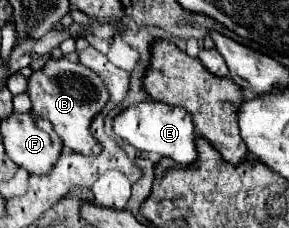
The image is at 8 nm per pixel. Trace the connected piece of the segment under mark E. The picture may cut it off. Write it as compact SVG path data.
M143 100L139 104L131 104L129 108L125 108L113 118L113 132L141 152L147 152L147 154L155 152L179 164L193 164L193 160L197 158L195 128L193 128L191 116L177 106L173 108L155 100Z

